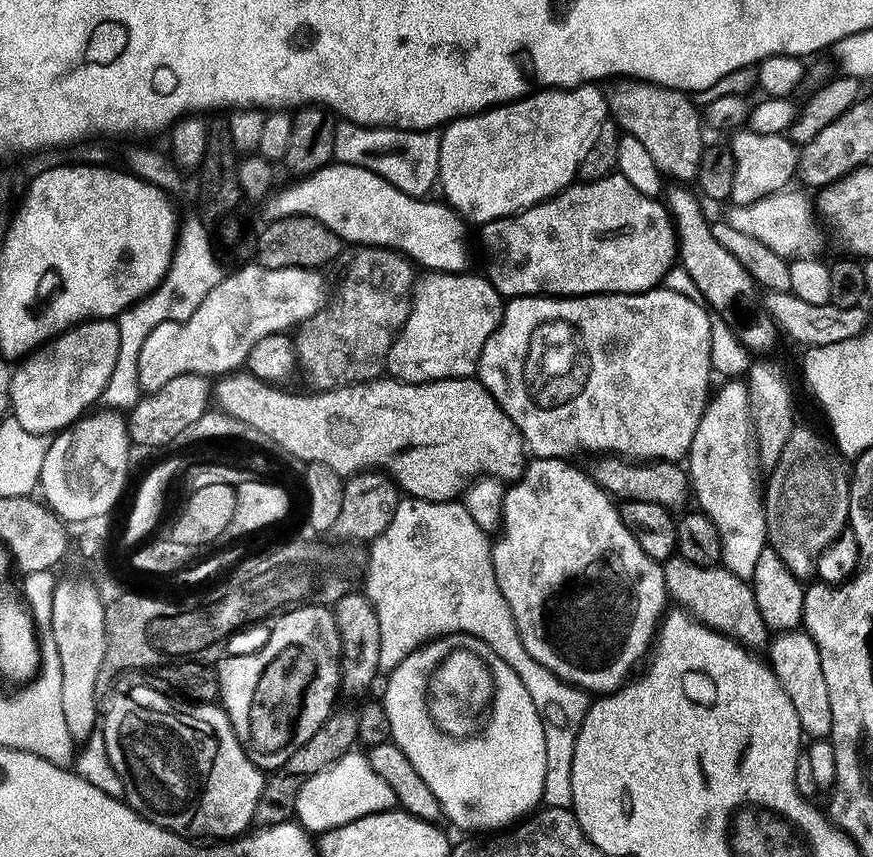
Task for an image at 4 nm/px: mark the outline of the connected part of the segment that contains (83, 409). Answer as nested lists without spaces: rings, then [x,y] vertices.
[[[115,319],[85,320],[73,323],[68,331],[40,345],[19,365],[21,368],[17,367],[13,371],[8,395],[11,415],[16,417],[26,430],[44,436],[60,433],[75,423],[93,407],[91,404],[95,400],[99,401],[103,397],[106,382],[110,382],[110,374],[114,374],[114,362],[118,362],[119,337]]]

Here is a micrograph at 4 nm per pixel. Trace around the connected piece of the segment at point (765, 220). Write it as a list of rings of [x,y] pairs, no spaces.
[[[787,188],[752,204],[731,205],[725,221],[732,229],[746,234],[787,260],[810,260],[819,257],[824,246],[815,207],[810,196]]]

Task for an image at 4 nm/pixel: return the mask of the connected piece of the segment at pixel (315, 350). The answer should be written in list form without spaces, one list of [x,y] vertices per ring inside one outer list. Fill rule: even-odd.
[[[357,245],[348,260],[348,269],[330,299],[323,308],[299,325],[294,336],[296,363],[299,371],[316,390],[345,388],[348,384],[362,384],[366,380],[379,380],[385,375],[388,352],[396,340],[396,334],[406,322],[412,309],[414,287],[414,264],[403,252],[391,248]]]

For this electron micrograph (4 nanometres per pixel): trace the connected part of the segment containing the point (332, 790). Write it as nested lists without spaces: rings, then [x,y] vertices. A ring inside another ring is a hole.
[[[363,751],[348,752],[338,762],[334,762],[326,770],[318,770],[298,790],[295,819],[301,828],[309,834],[319,834],[329,828],[337,828],[346,822],[352,822],[363,816],[386,812],[397,807],[396,795],[370,766],[367,755]]]

